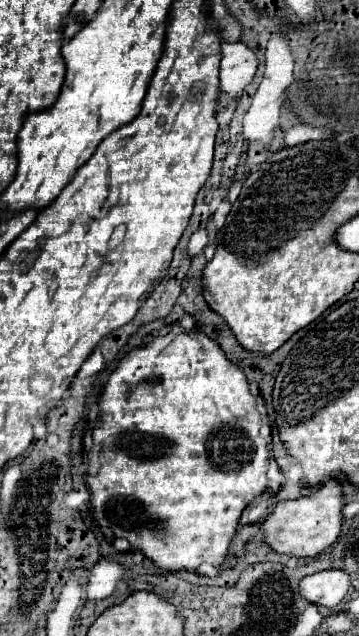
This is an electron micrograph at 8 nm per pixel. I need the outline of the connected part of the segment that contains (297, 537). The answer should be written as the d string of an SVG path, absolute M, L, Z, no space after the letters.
M327 480L317 492L313 492L309 496L279 502L273 508L273 512L263 520L261 530L265 534L265 542L277 554L313 558L337 540L337 536L341 532L341 522L343 522L341 510L343 510L341 484L337 480Z

